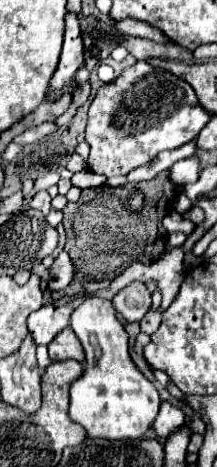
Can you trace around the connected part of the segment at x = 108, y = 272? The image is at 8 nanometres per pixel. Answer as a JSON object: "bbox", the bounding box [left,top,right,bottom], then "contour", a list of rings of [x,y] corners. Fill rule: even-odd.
{"bbox":[64,172,176,296],"contour":[[[164,172],[162,180],[158,176],[148,182],[128,182],[118,188],[108,186],[88,188],[82,190],[80,200],[76,204],[66,204],[64,250],[70,254],[74,262],[74,278],[72,284],[64,290],[66,296],[74,296],[74,292],[80,294],[82,286],[90,280],[114,280],[114,276],[118,276],[124,268],[128,268],[136,260],[140,260],[142,264],[156,262],[166,252],[168,234],[162,228],[162,218],[168,214],[168,210],[172,210],[174,198],[176,198],[176,184],[172,184]],[[132,190],[142,190],[146,194],[146,206],[140,214],[128,210],[126,206]],[[78,212],[96,212],[96,214],[78,214]]]}

